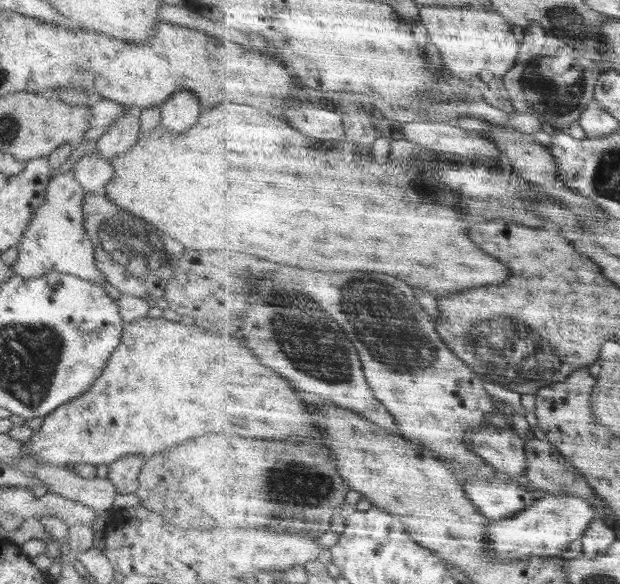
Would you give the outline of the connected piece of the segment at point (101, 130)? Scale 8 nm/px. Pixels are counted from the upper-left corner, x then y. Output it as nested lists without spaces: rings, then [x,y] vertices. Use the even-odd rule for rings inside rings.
[[[102,98],[99,102],[96,102],[92,107],[90,107],[90,114],[92,114],[92,119],[90,119],[90,127],[84,131],[84,137],[82,140],[97,140],[101,135],[107,133],[108,129],[124,115],[124,111],[129,111],[130,109],[126,109],[125,105],[120,103],[116,103],[115,101]]]

